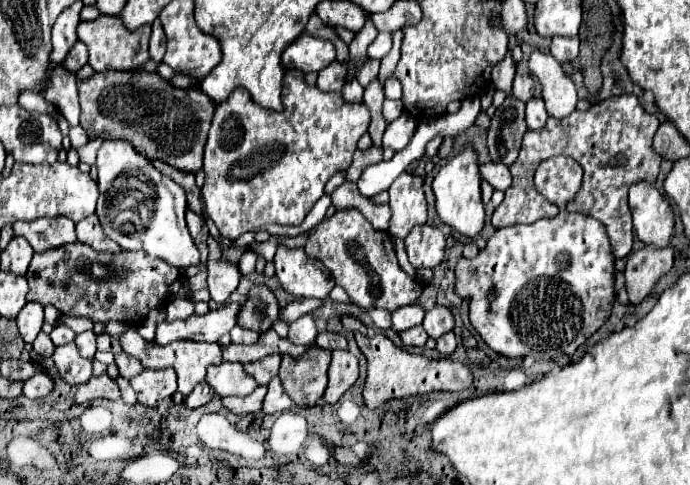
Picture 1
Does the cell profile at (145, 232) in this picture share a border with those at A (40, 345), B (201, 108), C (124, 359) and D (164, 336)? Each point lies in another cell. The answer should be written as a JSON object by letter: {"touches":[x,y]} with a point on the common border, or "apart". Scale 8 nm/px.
{"A":"apart","B":{"touches":[133,145]},"C":"apart","D":"apart"}

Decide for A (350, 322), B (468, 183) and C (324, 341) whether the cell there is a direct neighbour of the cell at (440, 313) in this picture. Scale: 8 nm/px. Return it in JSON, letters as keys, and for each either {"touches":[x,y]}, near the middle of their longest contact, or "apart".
{"A":"apart","B":"apart","C":"apart"}

